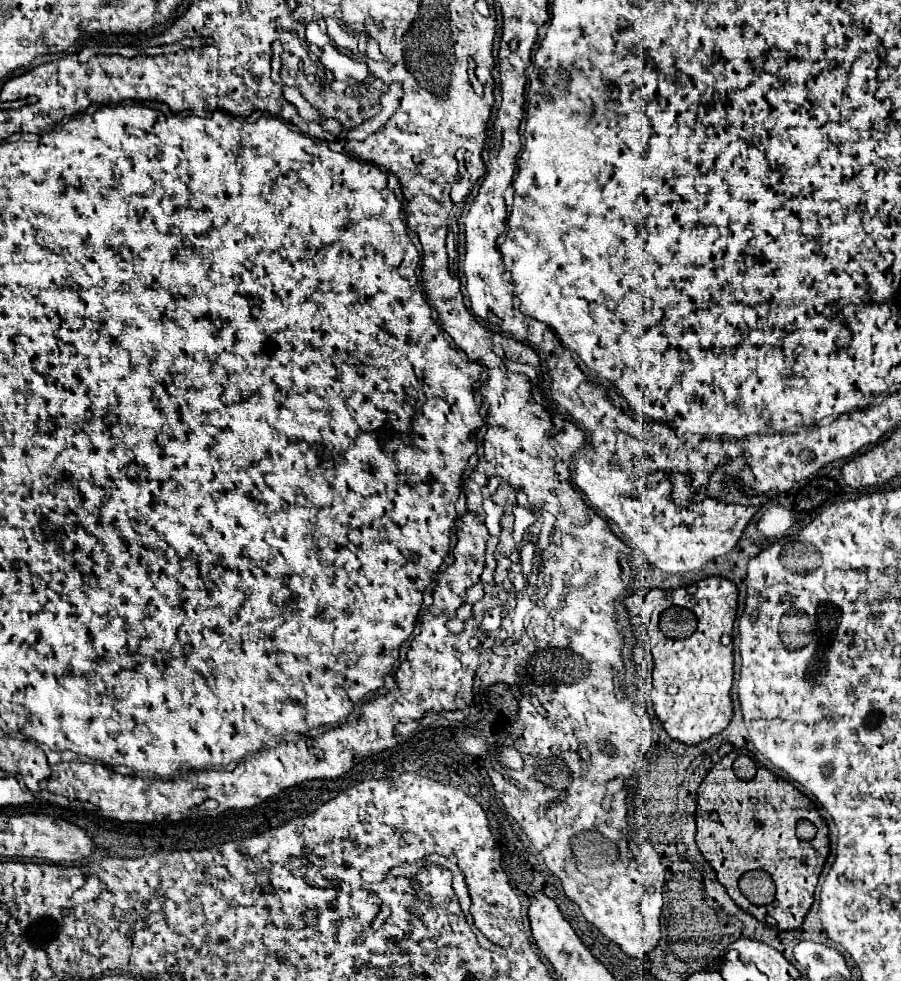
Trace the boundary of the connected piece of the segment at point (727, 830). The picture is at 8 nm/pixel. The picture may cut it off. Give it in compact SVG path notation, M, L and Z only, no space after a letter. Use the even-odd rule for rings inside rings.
M733 753L725 755L705 775L697 793L697 807L711 807L711 819L719 819L719 827L723 827L719 835L723 835L727 843L739 843L739 855L743 855L743 871L763 869L769 875L773 875L773 881L777 885L775 897L789 897L787 903L789 907L787 921L791 921L789 929L797 929L803 923L805 913L813 905L813 891L817 883L811 883L811 887L807 887L807 879L803 879L803 863L807 863L807 843L797 839L795 823L799 819L809 819L817 827L815 855L819 855L819 859L827 859L829 855L827 823L823 817L819 817L815 805L807 801L805 795L795 793L787 783L779 781L765 767L757 769L755 779L741 781L731 769L733 759L735 759ZM783 807L791 807L791 815L787 815Z

